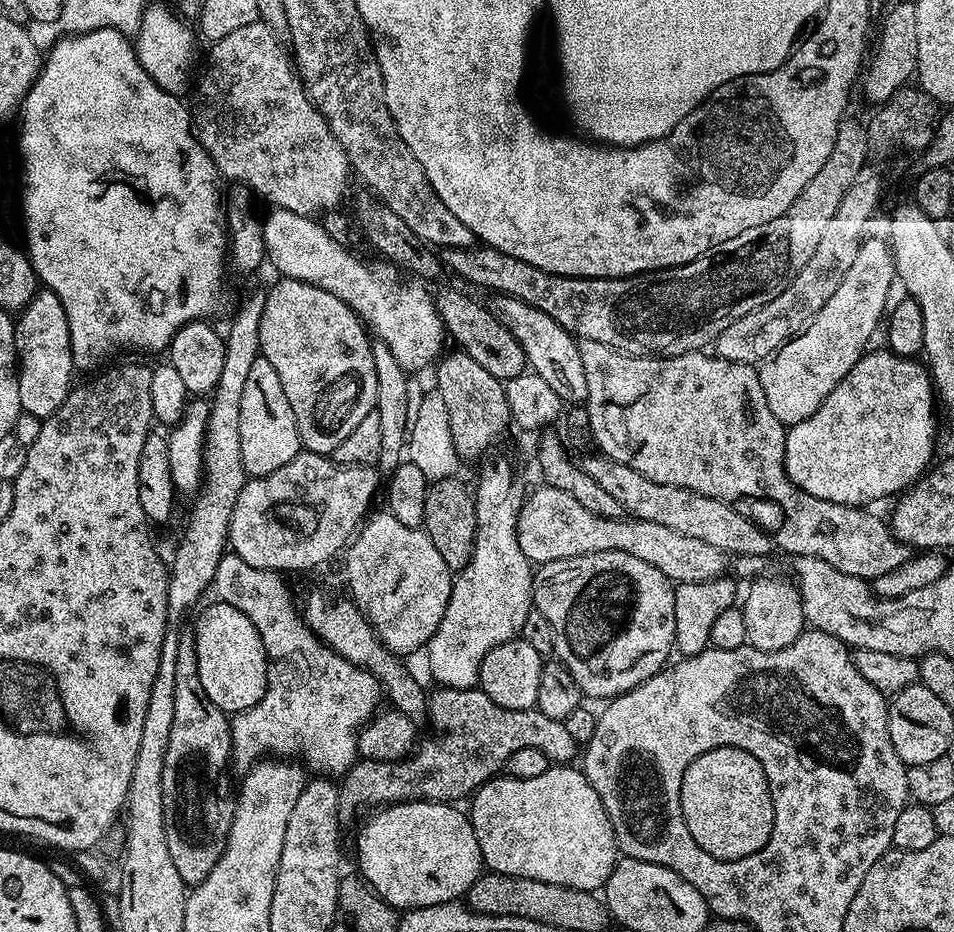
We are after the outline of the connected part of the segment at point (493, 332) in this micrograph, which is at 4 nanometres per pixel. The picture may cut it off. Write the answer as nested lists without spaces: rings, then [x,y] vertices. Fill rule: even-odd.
[[[444,288],[435,293],[436,309],[444,324],[445,333],[457,340],[459,351],[465,352],[478,366],[494,374],[502,382],[518,378],[526,370],[524,351],[520,343],[510,334],[510,330],[500,317],[489,312],[483,303],[471,300],[464,292],[456,288]]]

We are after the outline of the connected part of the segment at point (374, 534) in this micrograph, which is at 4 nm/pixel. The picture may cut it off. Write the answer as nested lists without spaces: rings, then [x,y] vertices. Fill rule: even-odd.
[[[387,510],[375,512],[360,525],[342,556],[350,596],[391,652],[421,651],[446,614],[454,572],[442,562],[423,527],[402,526]]]

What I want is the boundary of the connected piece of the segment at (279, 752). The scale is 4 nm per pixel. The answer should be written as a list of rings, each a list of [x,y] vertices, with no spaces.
[[[225,554],[218,562],[214,592],[220,595],[217,597],[223,603],[242,610],[242,614],[246,614],[246,618],[254,622],[254,630],[258,630],[268,655],[268,685],[262,702],[231,717],[232,759],[235,767],[247,770],[253,764],[271,756],[299,758],[311,771],[313,768],[313,773],[340,778],[358,759],[360,730],[381,707],[382,687],[374,674],[342,658],[342,654],[335,652],[312,633],[297,601],[296,604],[292,601],[292,592],[284,585],[284,580],[281,573],[250,566],[250,562],[244,562],[234,554]]]

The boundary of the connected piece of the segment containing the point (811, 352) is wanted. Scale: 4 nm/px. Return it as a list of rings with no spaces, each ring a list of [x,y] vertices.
[[[865,239],[858,256],[851,263],[850,270],[842,279],[842,284],[834,294],[827,299],[826,304],[819,310],[817,316],[809,322],[808,328],[803,333],[786,341],[775,353],[759,365],[762,394],[766,394],[766,402],[770,405],[770,414],[778,418],[786,426],[791,426],[810,418],[826,402],[830,390],[850,374],[850,370],[858,363],[861,356],[865,355],[868,343],[876,332],[876,327],[881,327],[886,316],[886,294],[892,283],[896,281],[896,263],[892,257],[892,250],[887,239]]]

